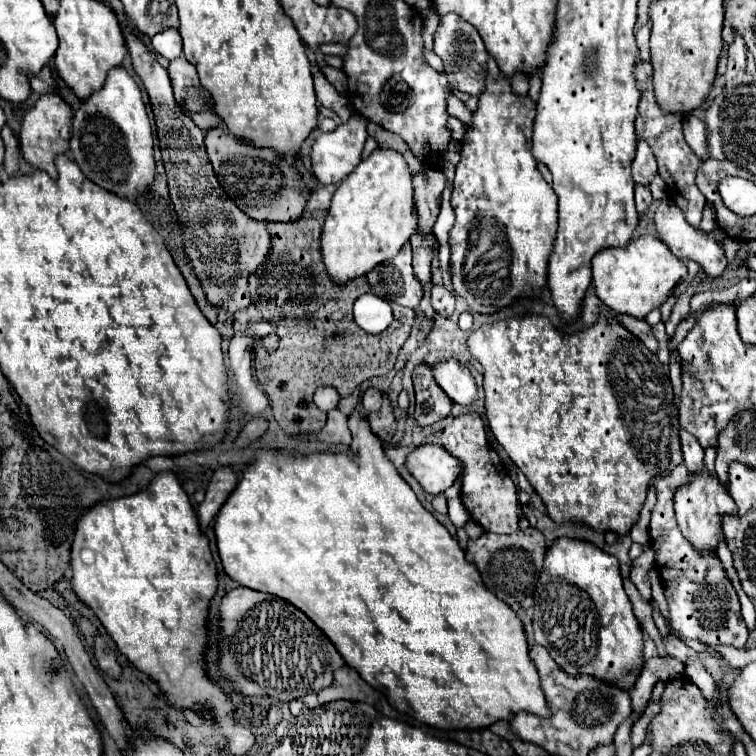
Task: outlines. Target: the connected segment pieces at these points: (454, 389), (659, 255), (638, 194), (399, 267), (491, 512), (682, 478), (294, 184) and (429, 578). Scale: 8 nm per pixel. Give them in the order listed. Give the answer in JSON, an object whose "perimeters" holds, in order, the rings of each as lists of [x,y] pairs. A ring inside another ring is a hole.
{"perimeters":[[[[447,358],[433,364],[433,378],[441,390],[457,404],[471,406],[477,398],[477,384],[465,364],[457,358]]],[[[641,236],[639,240],[631,240],[627,248],[607,248],[599,252],[593,258],[591,264],[591,274],[593,274],[593,286],[597,296],[615,312],[615,314],[629,314],[633,318],[643,320],[653,308],[659,308],[673,292],[673,288],[687,280],[687,266],[673,256],[673,252],[667,248],[665,242],[661,242],[655,236]]],[[[635,186],[635,204],[637,204],[637,212],[641,218],[647,212],[647,208],[651,206],[651,202],[653,202],[653,198],[651,198],[649,188],[647,186]]],[[[407,242],[401,252],[389,260],[379,264],[373,272],[367,274],[369,284],[375,292],[387,300],[407,308],[417,308],[423,298],[423,288],[411,268],[411,244]]],[[[463,412],[449,420],[441,434],[443,448],[459,458],[465,466],[463,470],[463,488],[461,488],[461,500],[465,508],[469,510],[471,518],[479,522],[487,532],[495,534],[511,534],[519,530],[519,502],[517,502],[517,488],[513,480],[509,478],[501,458],[497,452],[491,450],[487,442],[487,432],[481,416],[477,412]]],[[[682,463],[667,476],[653,478],[651,485],[656,488],[657,500],[651,512],[651,540],[657,552],[657,570],[663,582],[663,590],[669,604],[669,622],[675,632],[683,638],[697,640],[711,646],[733,646],[745,648],[749,630],[741,618],[741,604],[727,578],[721,560],[713,556],[701,556],[681,534],[673,508],[676,490],[688,484],[689,472]]],[[[221,126],[205,132],[205,148],[221,188],[247,216],[259,222],[295,222],[301,216],[309,194],[303,178],[287,160],[279,160],[267,148],[253,148],[233,138]]],[[[365,420],[365,440],[361,442],[361,466],[355,456],[347,456],[347,454],[313,454],[313,456],[287,458],[285,454],[271,448],[255,452],[255,462],[245,468],[245,474],[239,480],[237,488],[231,492],[231,496],[219,510],[215,534],[217,534],[219,556],[223,558],[223,568],[229,578],[237,580],[241,586],[247,586],[251,590],[269,592],[277,598],[283,598],[291,602],[295,608],[299,608],[301,612],[305,612],[325,632],[325,636],[329,636],[337,652],[343,654],[347,666],[355,668],[369,686],[381,690],[391,706],[415,718],[417,722],[433,728],[445,728],[445,730],[459,730],[459,728],[481,730],[481,728],[489,728],[497,720],[511,720],[513,714],[517,712],[531,712],[543,718],[549,716],[549,706],[545,694],[541,692],[537,668],[529,658],[529,644],[521,618],[503,600],[499,600],[493,592],[485,588],[481,574],[477,572],[477,566],[465,560],[459,542],[447,532],[445,526],[437,522],[433,514],[429,514],[421,506],[411,486],[399,476],[395,466],[387,460],[383,452],[383,444],[371,432],[367,420]]]]}

